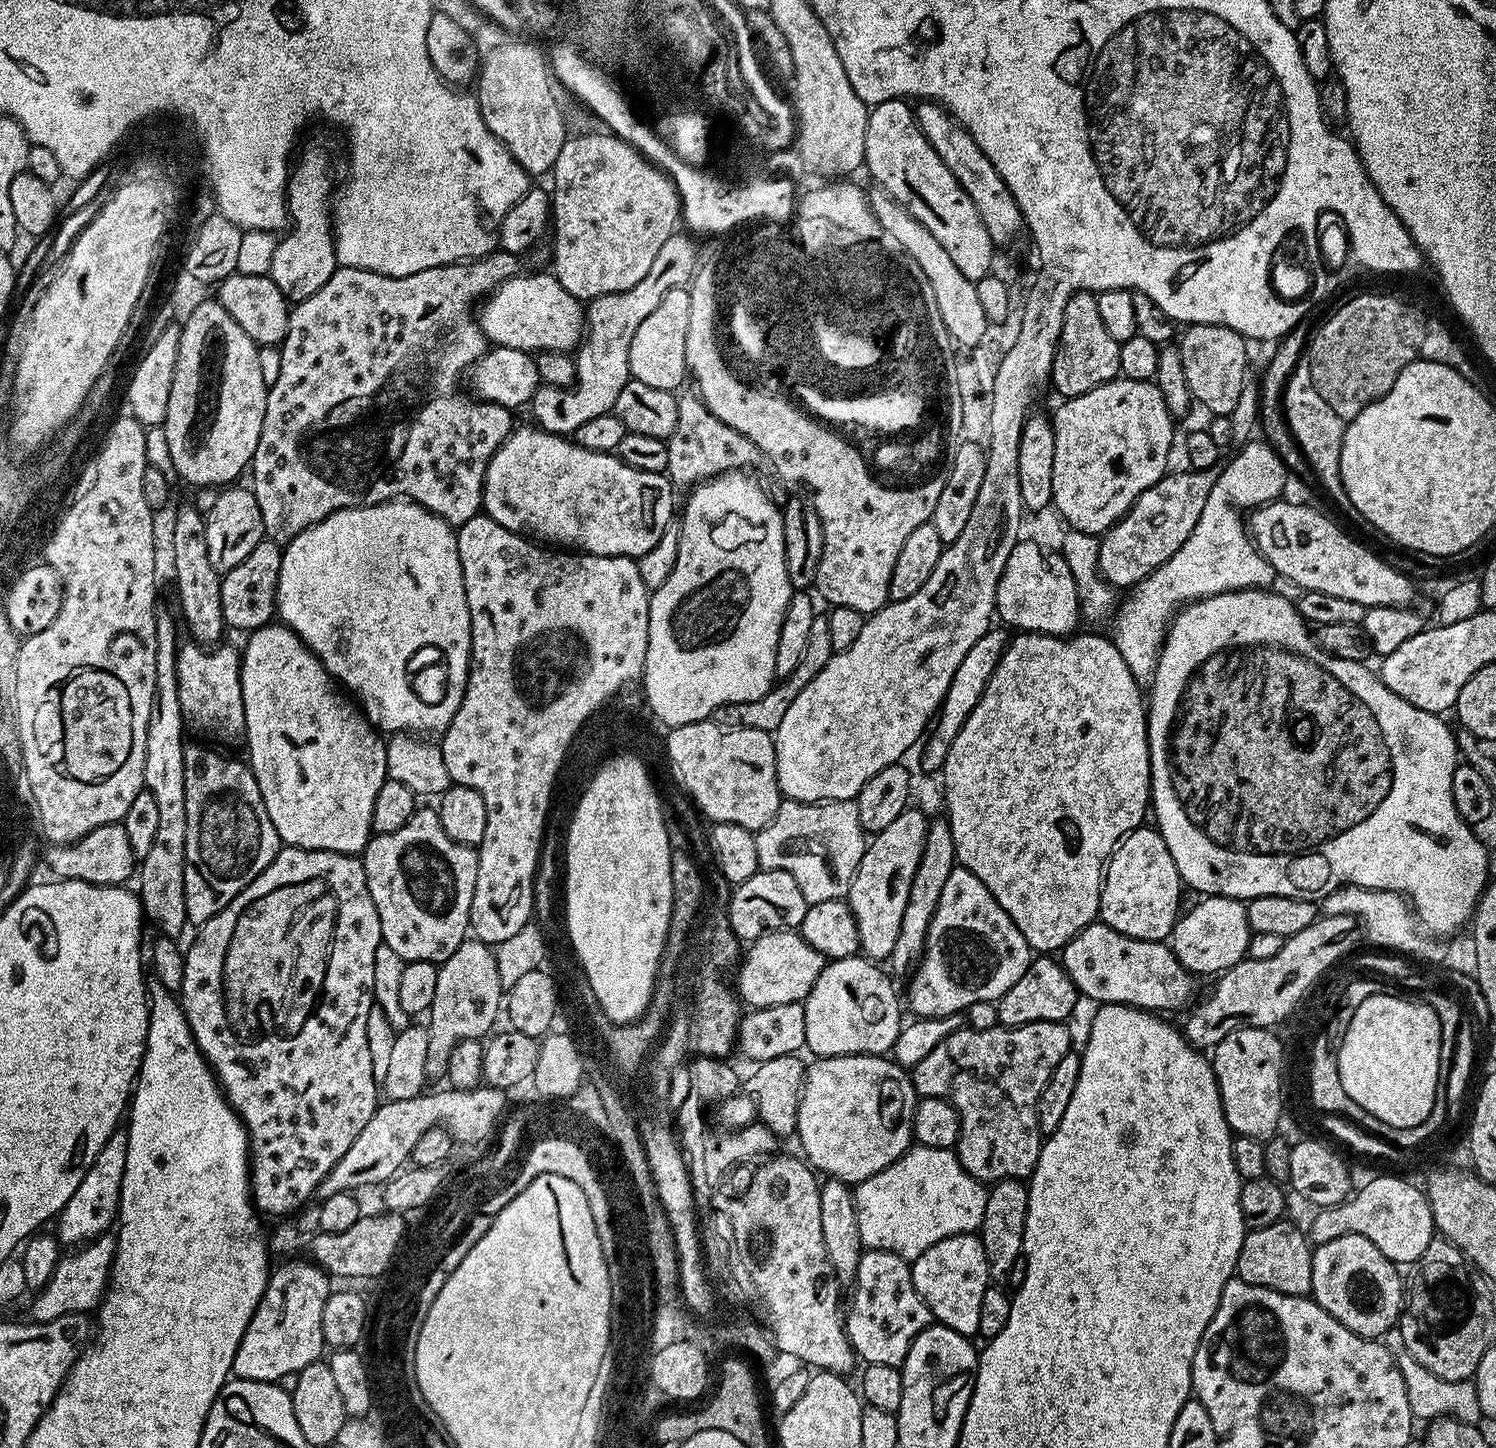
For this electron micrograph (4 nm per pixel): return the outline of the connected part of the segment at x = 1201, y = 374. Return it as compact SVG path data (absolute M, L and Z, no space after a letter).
M1192 322L1178 340L1182 354L1182 370L1186 370L1186 386L1190 386L1193 400L1210 406L1214 416L1229 417L1238 403L1248 370L1248 348L1245 337L1225 324Z

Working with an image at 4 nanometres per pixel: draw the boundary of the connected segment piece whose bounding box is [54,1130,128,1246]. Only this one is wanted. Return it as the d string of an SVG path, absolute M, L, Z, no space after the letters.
M124 1130L113 1132L106 1146L98 1150L98 1158L94 1158L90 1170L86 1170L82 1182L78 1182L78 1190L70 1194L70 1202L66 1202L64 1209L55 1217L54 1235L61 1245L83 1246L105 1235L113 1227L120 1207L120 1183L126 1170L127 1153L128 1134Z

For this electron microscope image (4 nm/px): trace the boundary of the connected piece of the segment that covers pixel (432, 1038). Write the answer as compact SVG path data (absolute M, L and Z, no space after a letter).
M475 938L465 939L463 944L450 954L439 965L438 987L434 989L434 1002L427 1013L428 1019L428 1041L425 1039L422 1044L422 1072L425 1077L432 1080L447 1077L450 1054L454 1054L454 1046L458 1042L467 1040L480 1040L487 1037L497 1027L496 1019L502 1016L502 989L498 978L498 962L495 951L489 945Z

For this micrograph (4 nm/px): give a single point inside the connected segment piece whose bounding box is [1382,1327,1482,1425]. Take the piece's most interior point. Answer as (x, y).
(1431, 1398)

